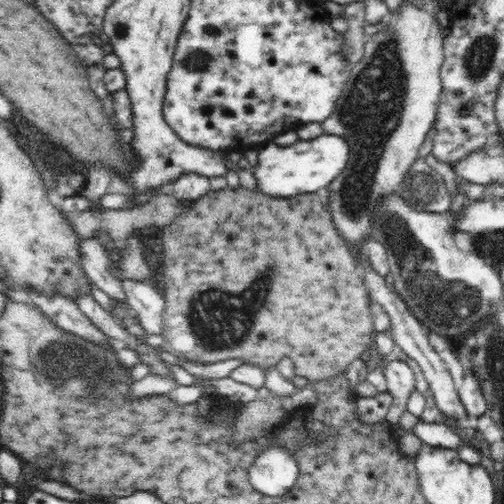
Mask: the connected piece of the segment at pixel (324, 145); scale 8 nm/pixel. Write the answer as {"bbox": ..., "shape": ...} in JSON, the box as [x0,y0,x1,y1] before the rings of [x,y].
{"bbox":[252,132,350,197],"shape":[[[325,132],[310,140],[300,140],[282,147],[267,142],[257,153],[257,162],[252,170],[257,179],[260,192],[273,197],[296,196],[302,193],[316,193],[328,187],[345,169],[350,158],[350,147],[344,137],[329,135]]]}

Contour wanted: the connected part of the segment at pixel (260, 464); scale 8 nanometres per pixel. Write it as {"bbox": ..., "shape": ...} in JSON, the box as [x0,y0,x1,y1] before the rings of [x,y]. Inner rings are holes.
{"bbox":[249,445,298,496],"shape":[[[280,445],[266,447],[249,468],[251,485],[263,496],[282,496],[298,480],[298,462]]]}

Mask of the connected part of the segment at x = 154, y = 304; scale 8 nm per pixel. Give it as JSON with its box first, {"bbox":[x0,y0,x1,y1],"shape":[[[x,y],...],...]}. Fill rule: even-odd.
{"bbox":[121,279,165,334],"shape":[[[124,279],[121,285],[126,293],[127,305],[138,315],[140,327],[147,334],[161,334],[164,328],[165,298],[150,281]]]}

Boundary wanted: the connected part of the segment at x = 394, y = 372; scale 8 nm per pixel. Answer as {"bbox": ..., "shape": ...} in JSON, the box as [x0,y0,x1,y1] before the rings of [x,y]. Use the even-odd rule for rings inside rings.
{"bbox":[380,359,415,425],"shape":[[[398,359],[385,362],[380,371],[387,382],[387,391],[393,396],[386,419],[388,423],[398,425],[400,416],[408,405],[408,398],[415,389],[414,371],[408,363]]]}

